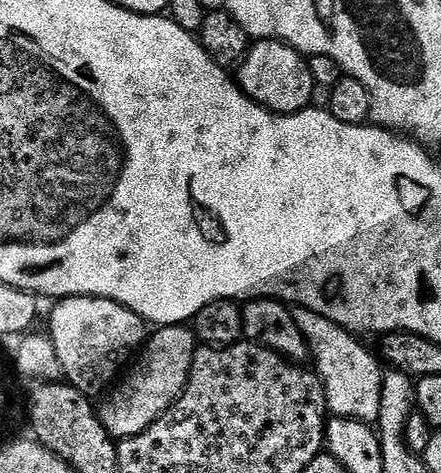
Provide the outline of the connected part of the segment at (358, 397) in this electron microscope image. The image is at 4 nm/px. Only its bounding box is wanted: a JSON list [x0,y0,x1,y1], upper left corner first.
[291,306,384,425]

